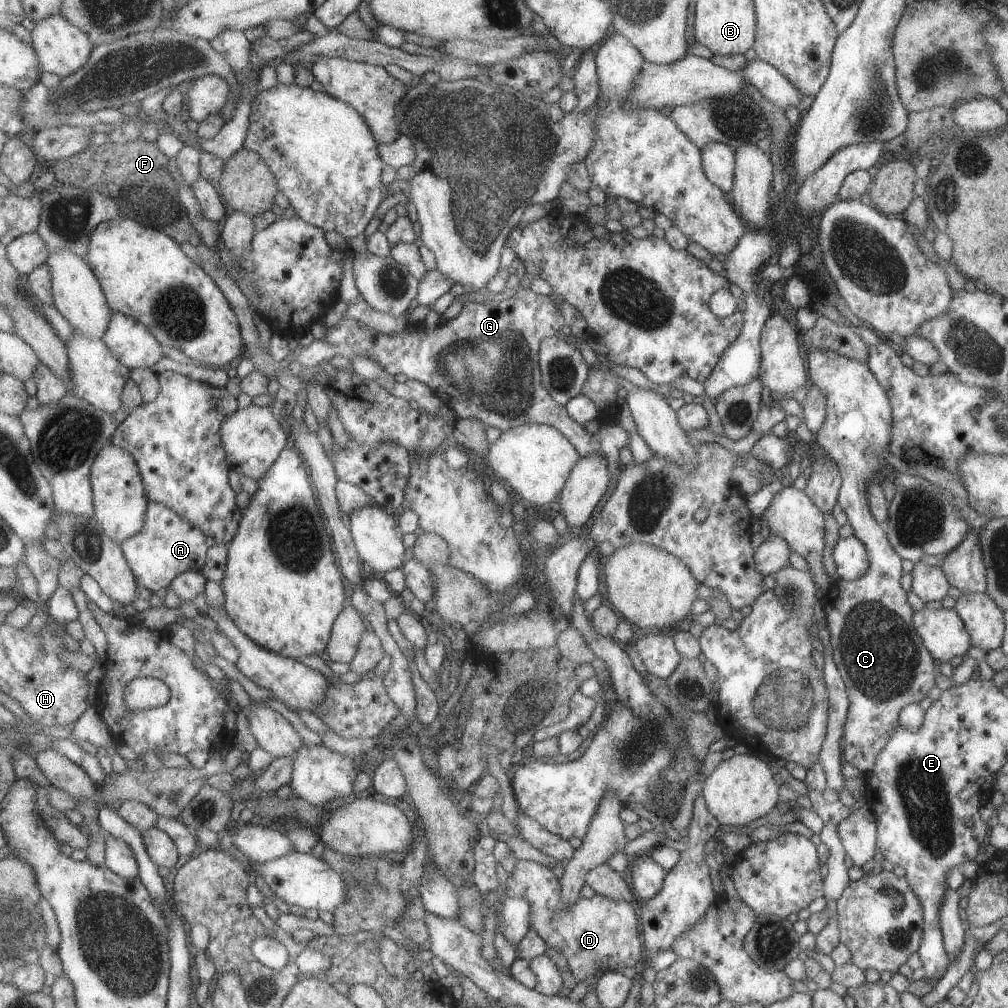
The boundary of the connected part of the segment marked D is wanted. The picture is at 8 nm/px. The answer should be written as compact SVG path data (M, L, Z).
M518 860L516 870L506 882L507 897L521 896L531 904L530 930L537 932L552 948L559 948L566 959L576 982L601 974L604 971L621 971L622 968L639 967L639 948L643 947L639 936L639 922L629 902L612 900L599 894L591 898L580 897L569 912L562 908L561 881L551 870L551 863L540 864Z

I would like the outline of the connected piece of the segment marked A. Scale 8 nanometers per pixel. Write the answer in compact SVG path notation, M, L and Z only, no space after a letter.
M154 501L149 504L145 528L120 544L133 568L137 585L153 590L153 593L170 586L182 573L193 570L202 572L207 565L211 545L201 526L193 526L193 522L185 520L185 516L175 512L171 506Z

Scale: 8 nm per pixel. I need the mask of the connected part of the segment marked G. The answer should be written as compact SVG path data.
M525 288L515 294L508 299L495 298L480 304L469 300L455 318L439 321L434 328L427 328L427 330L417 317L416 320L409 322L403 332L392 336L375 332L373 328L363 326L363 323L357 322L355 318L345 316L337 326L328 328L328 333L325 333L323 340L313 341L308 346L294 345L288 360L297 362L303 368L312 367L316 370L318 364L324 360L332 362L342 356L350 360L357 354L363 354L377 360L392 376L403 374L407 378L427 384L447 407L456 412L457 419L479 418L486 427L497 428L501 432L523 424L538 423L553 426L569 438L577 448L579 456L602 454L599 450L599 442L580 423L577 423L577 420L573 420L565 406L553 400L552 395L543 385L541 344L545 338L555 337L555 334L561 332L563 326L567 324L563 312L549 295L543 296Z

